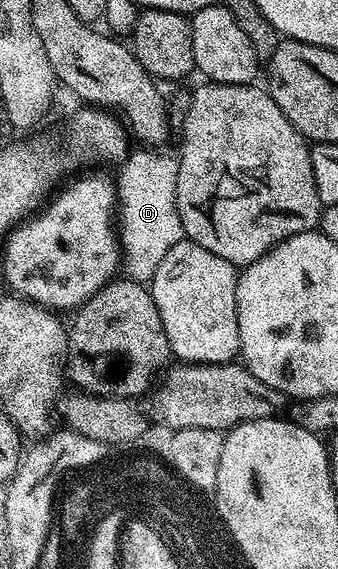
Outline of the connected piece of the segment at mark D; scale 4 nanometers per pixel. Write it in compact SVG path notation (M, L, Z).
M155 149L132 150L121 164L123 172L117 175L117 234L125 271L136 283L150 284L157 265L161 265L165 253L185 238L183 222L175 204L174 158L159 155Z

